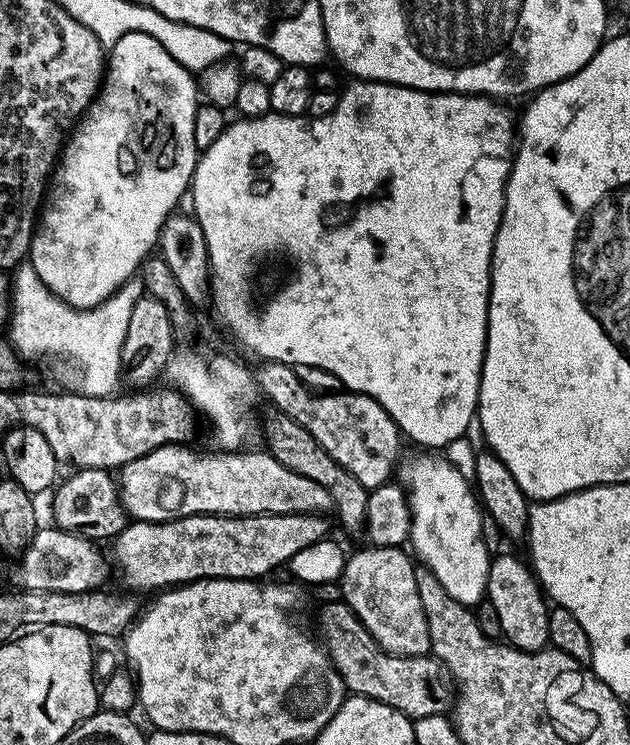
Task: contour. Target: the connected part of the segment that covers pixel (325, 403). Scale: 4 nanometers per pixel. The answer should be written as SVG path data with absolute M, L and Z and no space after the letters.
M264 362L259 367L254 372L256 384L266 400L272 403L271 407L294 418L294 422L306 429L314 442L318 442L318 446L338 462L338 466L354 474L354 478L370 490L393 479L401 459L402 433L387 410L374 398L347 390L324 392L319 396L300 381L301 373L293 365Z

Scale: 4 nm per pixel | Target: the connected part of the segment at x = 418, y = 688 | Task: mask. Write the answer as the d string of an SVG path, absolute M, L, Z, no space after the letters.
M343 602L324 604L316 616L316 628L320 631L319 643L328 654L329 660L342 678L345 689L353 696L365 696L371 700L382 702L394 710L398 710L409 720L415 722L427 716L445 715L453 707L458 691L446 665L437 656L425 654L423 656L396 656L387 652L377 640L372 637L370 630L362 626L358 614L350 610L350 606Z

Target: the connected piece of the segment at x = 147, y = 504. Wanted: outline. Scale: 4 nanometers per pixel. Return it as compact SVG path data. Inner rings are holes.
M163 444L134 462L126 462L118 469L120 500L133 521L149 520L160 524L164 520L180 520L183 516L277 516L278 514L302 514L314 516L333 511L332 496L326 486L318 486L303 474L294 474L282 462L278 462L267 450L216 450L199 456L180 444Z

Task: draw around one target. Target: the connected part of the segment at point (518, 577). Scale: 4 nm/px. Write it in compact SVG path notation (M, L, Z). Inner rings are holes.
M500 556L488 566L488 590L486 598L498 610L502 621L503 639L524 652L539 652L548 644L549 605L531 567L516 556Z

